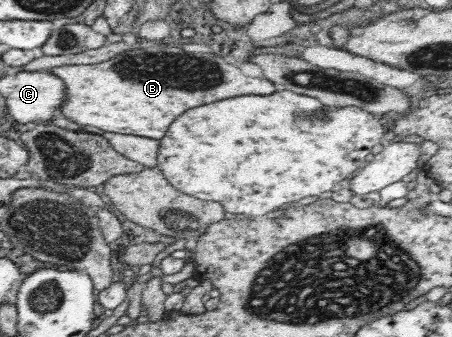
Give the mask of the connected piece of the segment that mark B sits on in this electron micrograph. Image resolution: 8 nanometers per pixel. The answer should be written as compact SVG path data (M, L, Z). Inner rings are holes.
M164 42L150 48L134 48L98 64L60 66L44 70L64 83L63 101L57 108L61 118L82 127L92 126L102 132L130 134L143 138L162 139L168 124L186 112L188 108L210 104L217 100L242 95L267 95L274 92L271 80L245 77L238 67L221 58L217 52L184 52L182 46L170 46Z

